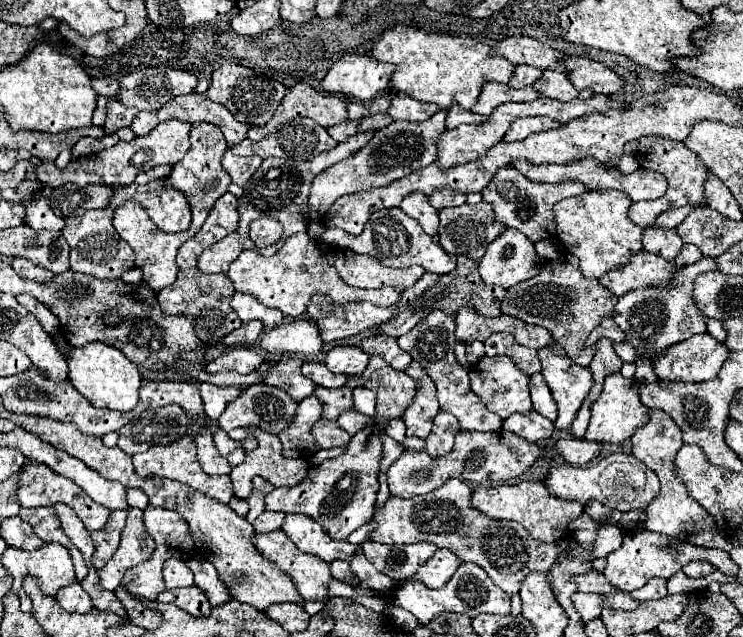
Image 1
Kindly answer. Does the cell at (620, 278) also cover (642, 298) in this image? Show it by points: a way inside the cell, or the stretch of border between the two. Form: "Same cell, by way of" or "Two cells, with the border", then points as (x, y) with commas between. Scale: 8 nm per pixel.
Two cells, with the border (618, 296), (626, 295), (627, 293), (632, 292), (632, 290), (637, 289), (668, 287), (670, 284), (672, 284), (674, 280), (676, 280), (676, 269)

